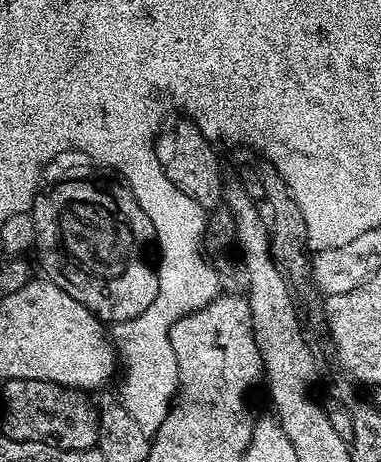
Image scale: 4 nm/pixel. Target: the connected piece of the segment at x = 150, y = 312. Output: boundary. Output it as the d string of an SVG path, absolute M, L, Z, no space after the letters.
M163 239L157 244L159 288L153 305L145 313L137 313L137 317L109 327L109 339L121 364L121 375L123 371L122 405L148 437L161 429L161 421L165 421L179 390L179 366L171 344L171 326L182 315L209 305L221 293L219 275L207 267L206 261L203 247L185 249L181 271L175 271L175 263L167 263L167 239Z

